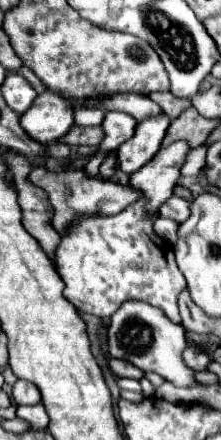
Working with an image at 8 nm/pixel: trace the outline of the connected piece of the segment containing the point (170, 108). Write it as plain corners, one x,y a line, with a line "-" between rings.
169,91
154,92
149,96
158,105
163,107
163,111
165,111
165,115
167,115
169,119
179,117
179,113
181,113
185,107
189,107
189,105
191,105
191,101
189,101
189,99
175,97
175,95
173,95
173,93
169,93

